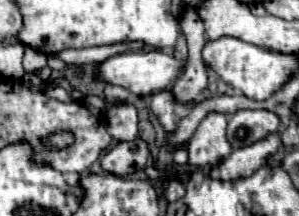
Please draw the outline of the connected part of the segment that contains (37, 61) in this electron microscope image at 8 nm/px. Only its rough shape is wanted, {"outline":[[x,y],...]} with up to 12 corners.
{"outline":[[31,47],[25,51],[23,69],[33,73],[47,65],[47,57]]}

